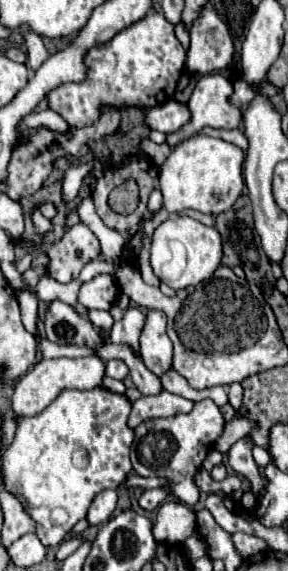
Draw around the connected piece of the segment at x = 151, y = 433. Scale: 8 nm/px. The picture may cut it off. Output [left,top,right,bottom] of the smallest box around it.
[131,398,225,506]

